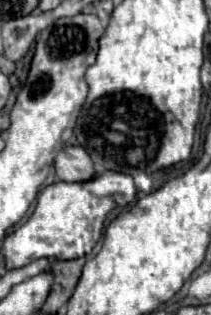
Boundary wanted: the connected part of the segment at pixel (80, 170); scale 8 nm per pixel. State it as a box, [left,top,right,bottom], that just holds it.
[55,146,95,182]

